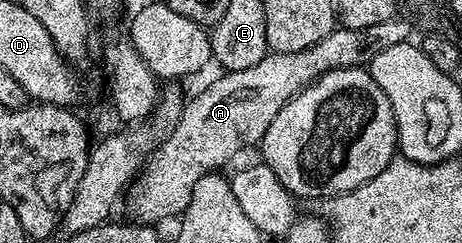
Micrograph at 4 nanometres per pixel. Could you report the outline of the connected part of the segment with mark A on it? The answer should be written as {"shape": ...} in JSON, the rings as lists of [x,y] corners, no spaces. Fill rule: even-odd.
{"shape":[[[402,18],[379,22],[375,26],[363,26],[363,30],[334,27],[327,38],[307,46],[298,52],[270,51],[255,66],[247,70],[235,70],[221,74],[198,96],[188,97],[182,107],[181,117],[174,128],[168,129],[165,141],[157,148],[157,153],[149,160],[149,165],[140,169],[139,175],[129,184],[129,212],[134,221],[150,226],[156,220],[180,217],[191,202],[191,190],[195,182],[209,172],[224,169],[224,164],[232,156],[240,154],[244,148],[260,145],[263,134],[275,114],[287,106],[295,94],[307,85],[313,84],[323,74],[340,68],[365,68],[382,50],[399,46],[410,39],[413,28]]]}

